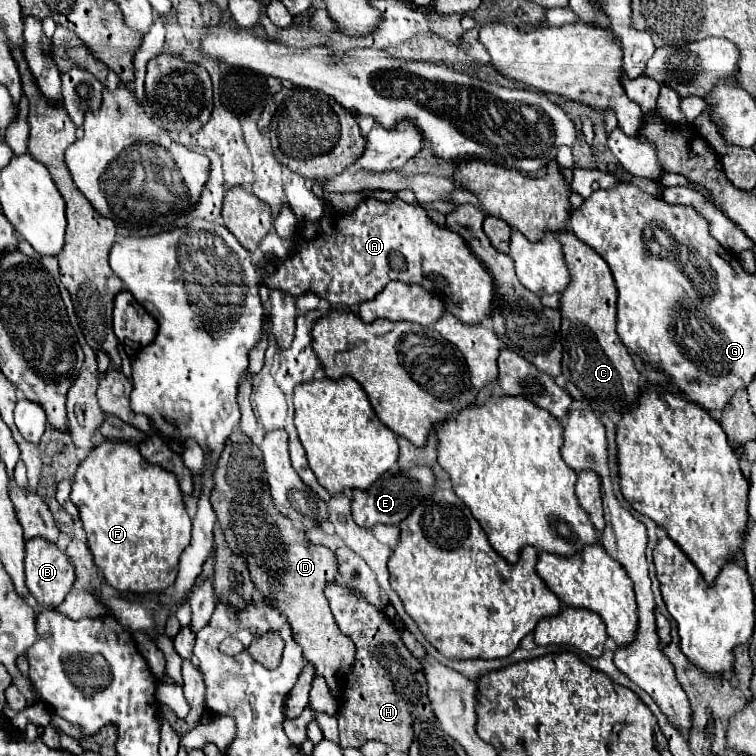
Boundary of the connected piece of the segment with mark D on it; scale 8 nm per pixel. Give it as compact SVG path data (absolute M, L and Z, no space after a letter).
M234 432L226 442L214 470L212 506L230 550L246 558L250 578L260 596L272 598L276 608L288 618L294 640L302 646L304 660L316 668L316 674L324 676L336 704L340 704L340 678L352 670L356 658L354 642L336 626L324 596L326 584L336 582L336 554L326 546L310 544L304 532L296 530L290 518L272 506L264 474L264 458L260 458L260 448L254 446L246 434Z

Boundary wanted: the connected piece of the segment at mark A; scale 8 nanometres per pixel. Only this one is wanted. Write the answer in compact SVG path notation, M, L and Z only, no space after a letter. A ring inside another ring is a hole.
M368 198L338 222L324 216L316 232L309 230L307 222L292 254L278 262L276 272L268 278L270 288L282 288L292 296L312 290L330 306L354 306L372 300L390 280L400 280L428 288L444 302L446 312L472 326L492 316L496 282L490 270L468 250L464 238L438 228L418 204L406 204L400 198L392 202Z

